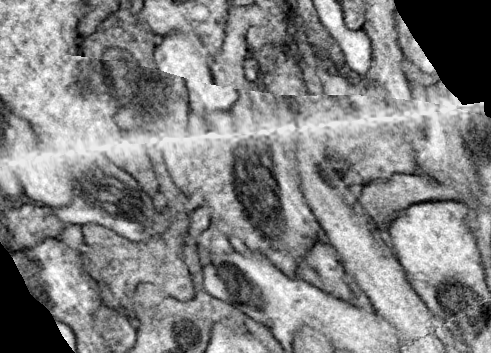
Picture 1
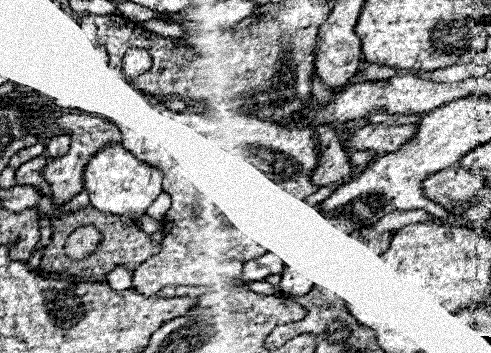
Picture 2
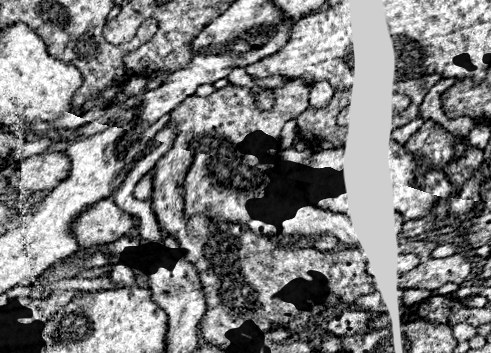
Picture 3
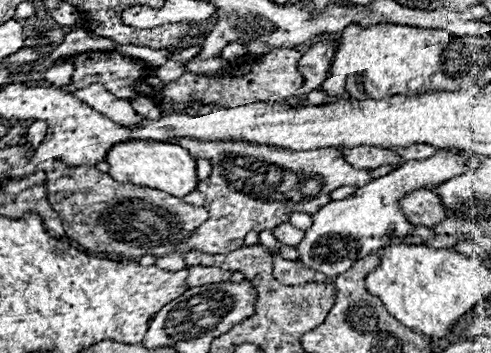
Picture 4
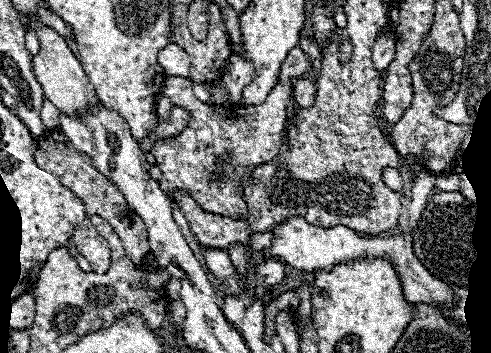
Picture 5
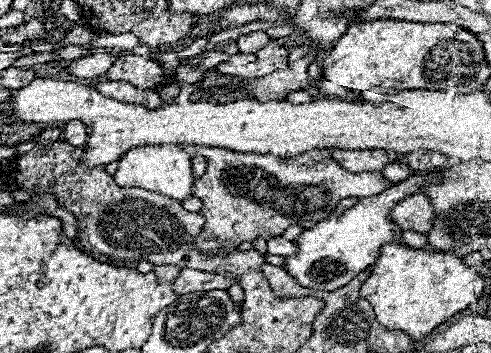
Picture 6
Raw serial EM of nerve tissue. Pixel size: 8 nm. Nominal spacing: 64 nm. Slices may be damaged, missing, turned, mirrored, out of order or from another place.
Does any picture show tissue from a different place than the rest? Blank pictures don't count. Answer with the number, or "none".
none

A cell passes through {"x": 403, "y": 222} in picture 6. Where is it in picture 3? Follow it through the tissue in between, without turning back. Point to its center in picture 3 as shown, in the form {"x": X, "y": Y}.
{"x": 44, "y": 172}

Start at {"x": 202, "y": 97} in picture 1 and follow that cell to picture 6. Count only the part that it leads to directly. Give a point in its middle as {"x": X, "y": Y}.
{"x": 169, "y": 170}

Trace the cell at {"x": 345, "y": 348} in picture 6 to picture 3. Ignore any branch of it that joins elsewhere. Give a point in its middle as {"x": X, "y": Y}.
{"x": 71, "y": 19}

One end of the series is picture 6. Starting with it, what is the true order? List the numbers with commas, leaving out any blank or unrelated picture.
6, 4, 1, 2, 3, 5

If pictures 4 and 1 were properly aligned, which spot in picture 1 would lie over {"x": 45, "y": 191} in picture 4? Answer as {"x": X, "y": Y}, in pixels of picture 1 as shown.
{"x": 113, "y": 8}

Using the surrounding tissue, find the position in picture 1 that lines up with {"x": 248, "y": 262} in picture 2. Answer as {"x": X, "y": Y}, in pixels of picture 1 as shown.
{"x": 211, "y": 230}

